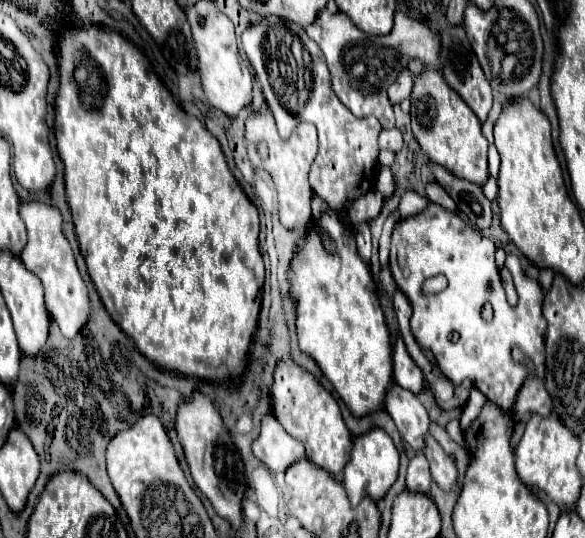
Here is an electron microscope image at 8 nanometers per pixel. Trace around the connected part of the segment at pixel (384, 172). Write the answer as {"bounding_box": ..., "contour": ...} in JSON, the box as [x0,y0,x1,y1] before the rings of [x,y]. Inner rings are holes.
{"bounding_box":[375,166,395,198],"contour":[[[379,166],[376,169],[375,176],[375,188],[383,194],[383,198],[391,198],[395,188],[395,181],[391,168],[389,168],[389,166]]]}

